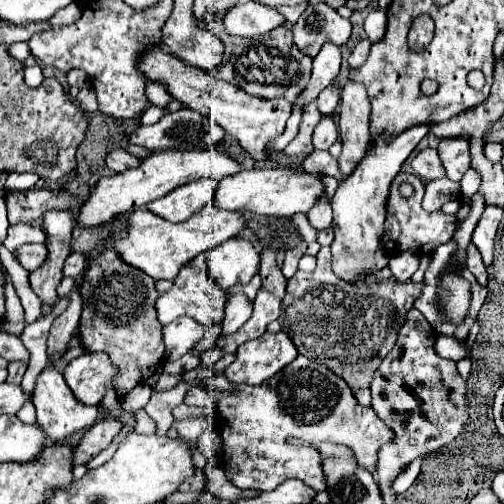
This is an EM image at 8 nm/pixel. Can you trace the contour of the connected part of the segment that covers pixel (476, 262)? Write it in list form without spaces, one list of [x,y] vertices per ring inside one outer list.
[[[470,243],[469,248],[467,248],[466,267],[475,276],[475,278],[477,278],[477,281],[481,285],[483,286],[487,285],[488,283],[487,270],[482,262],[479,250],[475,248],[475,245],[473,243]]]

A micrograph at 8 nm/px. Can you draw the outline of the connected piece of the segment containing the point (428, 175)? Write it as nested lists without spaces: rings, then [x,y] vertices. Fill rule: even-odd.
[[[433,148],[421,150],[421,152],[413,158],[411,166],[413,166],[415,174],[417,174],[421,180],[425,180],[425,182],[437,180],[437,178],[443,178],[443,176],[445,176],[445,168],[441,166],[441,158],[439,158],[437,150],[433,150]]]

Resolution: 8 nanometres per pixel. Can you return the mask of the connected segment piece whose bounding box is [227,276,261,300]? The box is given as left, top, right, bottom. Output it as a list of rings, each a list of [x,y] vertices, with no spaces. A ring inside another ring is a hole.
[[[255,276],[249,284],[241,284],[241,286],[233,286],[233,288],[229,288],[227,292],[229,294],[235,294],[235,292],[243,292],[249,300],[253,300],[255,298],[255,294],[257,294],[257,290],[261,288],[261,278],[259,276]]]

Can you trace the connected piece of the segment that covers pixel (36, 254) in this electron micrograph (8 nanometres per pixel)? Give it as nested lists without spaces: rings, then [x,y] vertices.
[[[25,244],[17,250],[17,260],[27,272],[33,272],[37,266],[41,266],[41,262],[45,262],[45,254],[49,254],[45,244]]]

